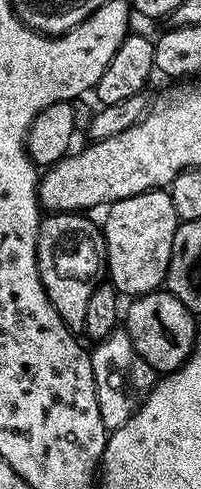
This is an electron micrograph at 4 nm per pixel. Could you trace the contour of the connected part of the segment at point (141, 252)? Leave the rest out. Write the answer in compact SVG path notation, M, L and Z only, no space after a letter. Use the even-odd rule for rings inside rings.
M153 189L150 193L131 195L108 206L103 221L107 277L118 294L132 299L156 293L164 286L167 267L171 263L171 247L179 218L168 192Z

